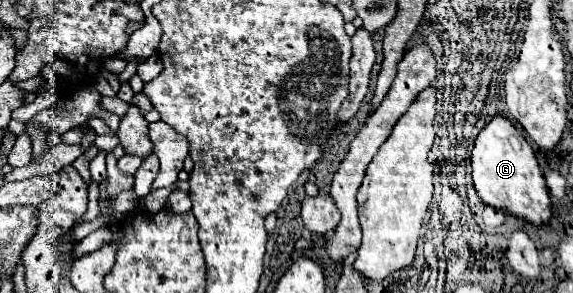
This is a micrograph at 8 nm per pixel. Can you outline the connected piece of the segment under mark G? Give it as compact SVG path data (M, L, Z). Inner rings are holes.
M501 115L493 117L491 123L479 133L471 163L473 163L473 183L477 195L489 207L497 211L505 211L537 227L549 225L553 217L553 209L551 209L551 197L547 185L543 181L543 171L535 159L531 145L505 117Z

